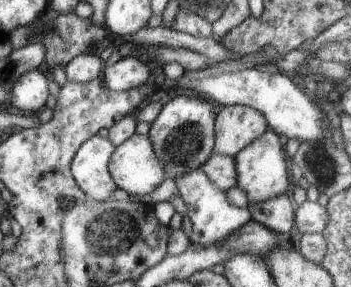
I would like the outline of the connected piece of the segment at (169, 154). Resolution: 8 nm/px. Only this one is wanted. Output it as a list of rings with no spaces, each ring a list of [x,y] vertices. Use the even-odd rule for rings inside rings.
[[[178,96],[165,102],[159,116],[150,124],[147,134],[156,160],[163,166],[163,171],[175,180],[177,177],[205,168],[207,160],[214,152],[213,106],[201,98]]]

